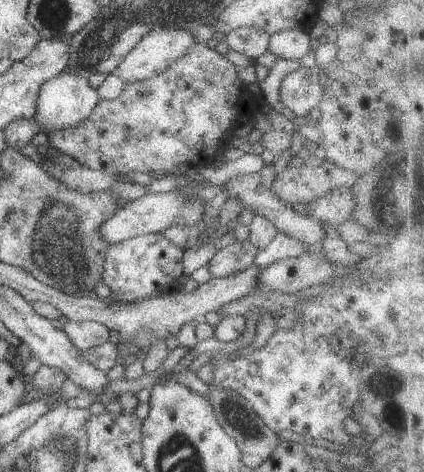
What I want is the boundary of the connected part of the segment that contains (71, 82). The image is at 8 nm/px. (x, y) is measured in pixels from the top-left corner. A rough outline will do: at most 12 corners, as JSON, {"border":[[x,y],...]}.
{"border":[[63,72],[40,89],[35,121],[47,136],[76,128],[99,101]]}

